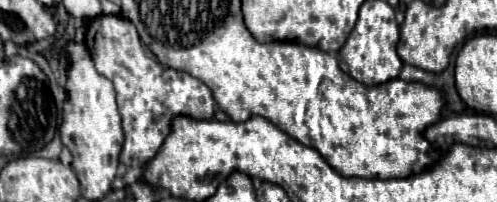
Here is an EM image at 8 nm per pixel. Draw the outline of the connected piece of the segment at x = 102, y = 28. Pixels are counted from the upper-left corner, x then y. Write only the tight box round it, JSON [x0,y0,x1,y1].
[85,16,215,168]

